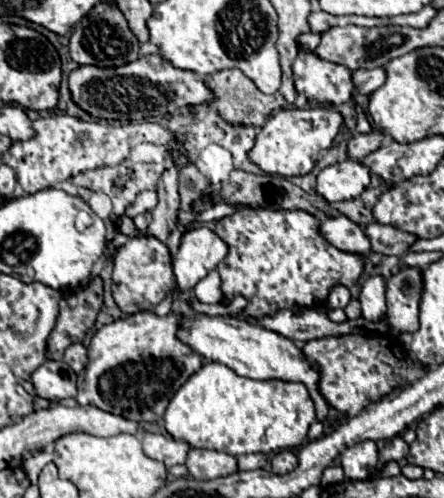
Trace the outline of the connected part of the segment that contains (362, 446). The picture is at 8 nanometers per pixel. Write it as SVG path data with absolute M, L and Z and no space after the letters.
M366 440L366 442L360 442L360 444L346 448L340 454L340 464L344 468L346 480L350 480L350 482L366 480L378 464L376 444L372 440Z

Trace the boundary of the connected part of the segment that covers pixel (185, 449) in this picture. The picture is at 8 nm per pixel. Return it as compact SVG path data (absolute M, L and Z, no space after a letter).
M144 432L142 446L144 446L146 456L164 462L168 468L176 464L184 464L186 454L190 452L190 446L186 442L176 442L156 432Z

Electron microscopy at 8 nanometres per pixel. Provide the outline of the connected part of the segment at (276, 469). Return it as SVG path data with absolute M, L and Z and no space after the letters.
M282 450L272 456L270 464L272 464L274 474L288 474L290 470L294 470L294 466L298 466L298 458L290 450Z

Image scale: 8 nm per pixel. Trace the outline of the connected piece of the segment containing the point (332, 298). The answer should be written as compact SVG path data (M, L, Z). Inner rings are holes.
M336 286L336 288L332 288L332 292L330 292L330 296L328 296L328 308L346 308L346 304L350 302L350 292L348 292L348 288L344 288L344 286Z

